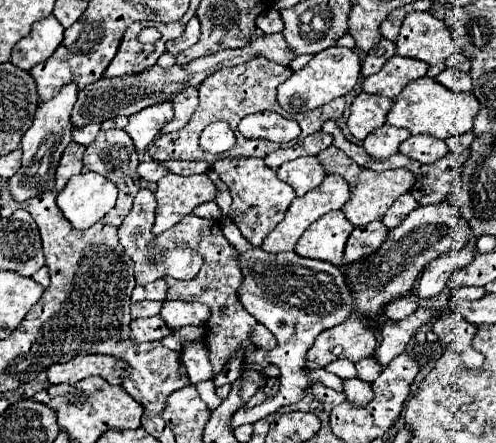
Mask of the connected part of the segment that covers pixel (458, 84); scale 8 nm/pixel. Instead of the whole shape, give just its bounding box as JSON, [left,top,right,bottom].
[435,69,471,91]

